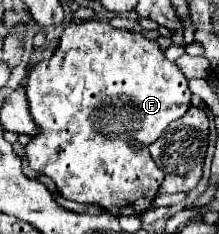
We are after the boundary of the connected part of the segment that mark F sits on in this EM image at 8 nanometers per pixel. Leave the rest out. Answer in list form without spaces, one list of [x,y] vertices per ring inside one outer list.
[[[89,19],[89,21],[71,21],[65,29],[63,29],[63,35],[61,35],[61,43],[55,51],[55,55],[49,59],[49,61],[41,61],[37,63],[35,67],[31,67],[29,75],[27,75],[27,85],[25,85],[25,95],[27,95],[27,101],[29,101],[29,111],[31,111],[31,117],[35,121],[35,125],[39,127],[39,133],[31,137],[31,141],[25,145],[25,157],[27,157],[27,163],[29,167],[33,167],[37,173],[41,175],[47,175],[49,179],[53,179],[53,183],[57,185],[57,191],[65,197],[65,199],[71,199],[71,201],[79,201],[79,203],[95,203],[95,205],[101,205],[107,213],[111,215],[141,215],[145,209],[149,209],[151,201],[155,199],[157,191],[159,191],[159,185],[163,181],[163,171],[157,167],[157,163],[153,161],[151,153],[147,149],[141,149],[141,151],[133,151],[129,147],[129,141],[131,139],[137,139],[141,141],[145,147],[151,145],[153,141],[157,141],[163,131],[167,129],[167,125],[179,117],[183,117],[191,105],[191,91],[187,87],[187,79],[185,75],[179,71],[179,67],[175,63],[171,63],[157,41],[151,41],[147,39],[143,33],[137,33],[137,31],[127,31],[127,29],[115,29],[111,27],[107,21],[99,21],[99,19]]]

